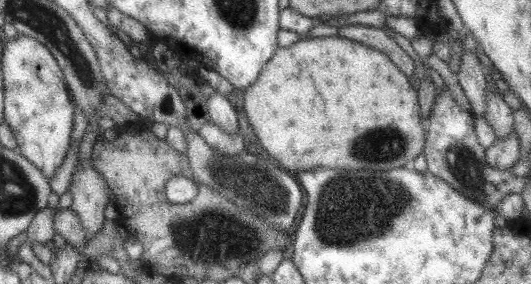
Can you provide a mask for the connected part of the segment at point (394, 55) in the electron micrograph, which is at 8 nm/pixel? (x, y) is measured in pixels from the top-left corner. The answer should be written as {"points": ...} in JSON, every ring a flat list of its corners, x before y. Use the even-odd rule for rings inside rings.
{"points":[[347,23,346,26,337,28,336,35,383,52,383,55,387,55,395,67,398,67,408,78,413,75,415,62,389,38,384,28]]}

